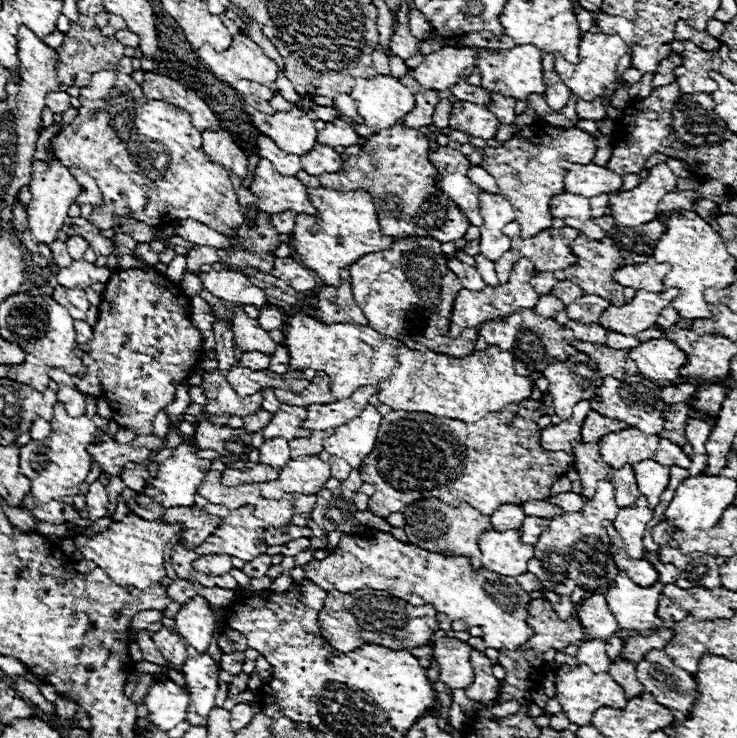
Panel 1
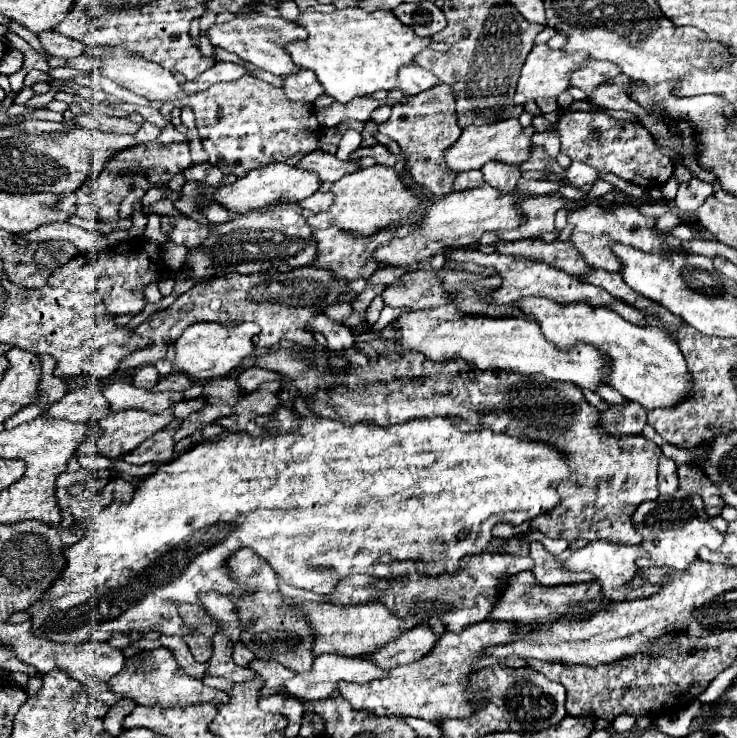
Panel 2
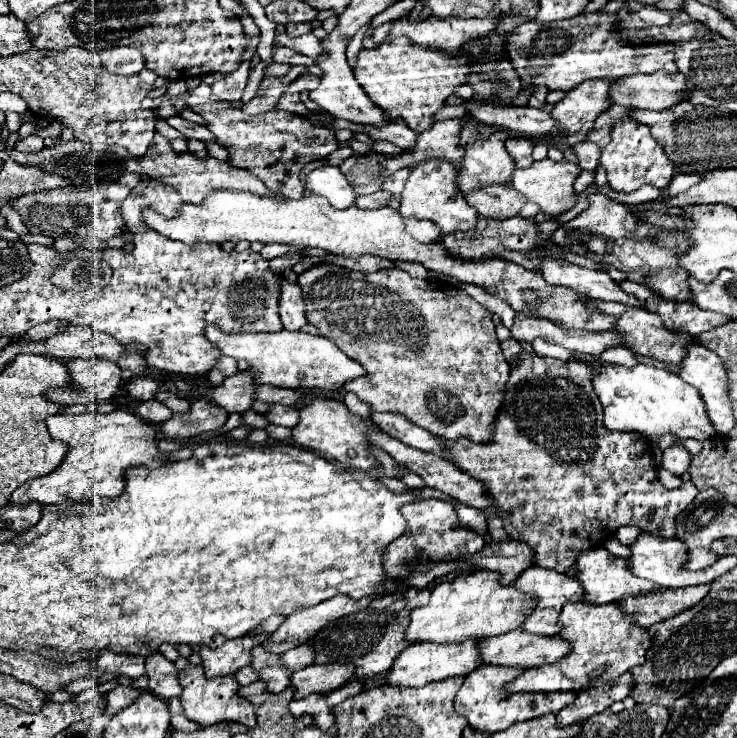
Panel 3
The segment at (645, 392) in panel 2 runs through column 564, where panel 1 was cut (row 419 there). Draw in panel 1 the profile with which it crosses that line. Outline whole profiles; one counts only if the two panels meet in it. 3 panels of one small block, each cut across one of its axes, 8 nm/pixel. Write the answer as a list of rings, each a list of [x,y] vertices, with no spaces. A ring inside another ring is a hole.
[[[364,386],[364,388],[358,388],[346,400],[338,400],[334,404],[312,404],[308,406],[308,418],[302,422],[302,426],[308,430],[336,428],[344,424],[346,420],[356,418],[368,406],[368,398],[372,394],[378,394],[378,388]]]

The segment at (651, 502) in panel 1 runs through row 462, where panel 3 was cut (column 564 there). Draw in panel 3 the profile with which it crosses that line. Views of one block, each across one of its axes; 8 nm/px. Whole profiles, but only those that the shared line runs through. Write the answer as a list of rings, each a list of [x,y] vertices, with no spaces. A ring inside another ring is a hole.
[[[514,630],[502,636],[482,640],[482,662],[494,666],[540,666],[560,660],[568,652],[564,636],[534,636],[524,630]]]

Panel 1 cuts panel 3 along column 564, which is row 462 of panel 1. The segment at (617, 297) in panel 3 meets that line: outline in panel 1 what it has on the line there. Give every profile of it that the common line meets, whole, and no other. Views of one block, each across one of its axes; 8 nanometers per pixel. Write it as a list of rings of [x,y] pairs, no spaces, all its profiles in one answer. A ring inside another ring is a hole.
[[[272,438],[262,444],[262,448],[260,448],[260,462],[262,464],[282,470],[288,460],[290,460],[290,446],[284,438]]]

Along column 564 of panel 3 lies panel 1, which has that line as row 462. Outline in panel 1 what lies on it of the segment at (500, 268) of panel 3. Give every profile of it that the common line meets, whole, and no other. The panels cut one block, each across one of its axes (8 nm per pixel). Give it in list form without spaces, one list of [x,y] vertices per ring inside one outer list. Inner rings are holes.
[[[304,456],[298,460],[288,460],[280,470],[280,478],[260,484],[262,496],[278,500],[284,494],[316,494],[330,480],[330,464],[318,456]]]

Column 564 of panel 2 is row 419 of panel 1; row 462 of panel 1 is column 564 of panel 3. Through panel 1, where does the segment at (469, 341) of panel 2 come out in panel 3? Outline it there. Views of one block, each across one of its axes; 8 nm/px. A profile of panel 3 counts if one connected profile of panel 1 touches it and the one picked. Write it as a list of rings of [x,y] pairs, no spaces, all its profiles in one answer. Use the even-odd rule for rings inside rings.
[[[542,338],[534,340],[532,346],[538,356],[548,356],[556,360],[580,360],[588,364],[588,368],[594,372],[594,388],[604,406],[604,426],[608,430],[620,430],[620,432],[634,430],[646,436],[672,434],[678,438],[694,438],[700,442],[714,440],[718,436],[718,432],[712,428],[712,422],[708,420],[708,414],[704,412],[704,402],[700,400],[700,392],[696,392],[696,388],[684,384],[684,380],[680,380],[678,376],[666,370],[658,370],[644,364],[636,364],[634,368],[626,368],[620,364],[606,366],[600,358],[570,352]]]

